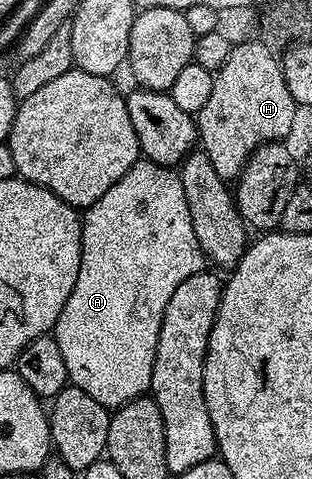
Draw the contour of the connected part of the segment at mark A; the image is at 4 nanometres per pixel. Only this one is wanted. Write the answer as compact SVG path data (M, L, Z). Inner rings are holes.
M139 159L132 167L128 167L128 171L124 171L124 175L120 175L120 179L116 179L116 183L112 183L112 187L108 187L108 191L104 191L104 195L100 195L100 199L96 199L96 203L92 203L84 210L81 219L80 275L76 275L76 287L72 287L72 295L68 295L68 303L64 303L64 311L60 311L60 319L56 319L52 336L60 347L60 355L64 355L64 367L68 367L70 376L69 384L75 385L80 391L85 391L87 395L92 395L96 403L113 411L132 399L150 393L152 367L156 359L156 343L160 339L160 323L164 319L164 307L168 307L168 299L172 299L176 287L180 287L180 283L184 283L188 275L203 272L207 268L208 261L197 241L196 231L193 230L193 219L184 197L184 186L179 174L168 165L158 165L155 161Z

